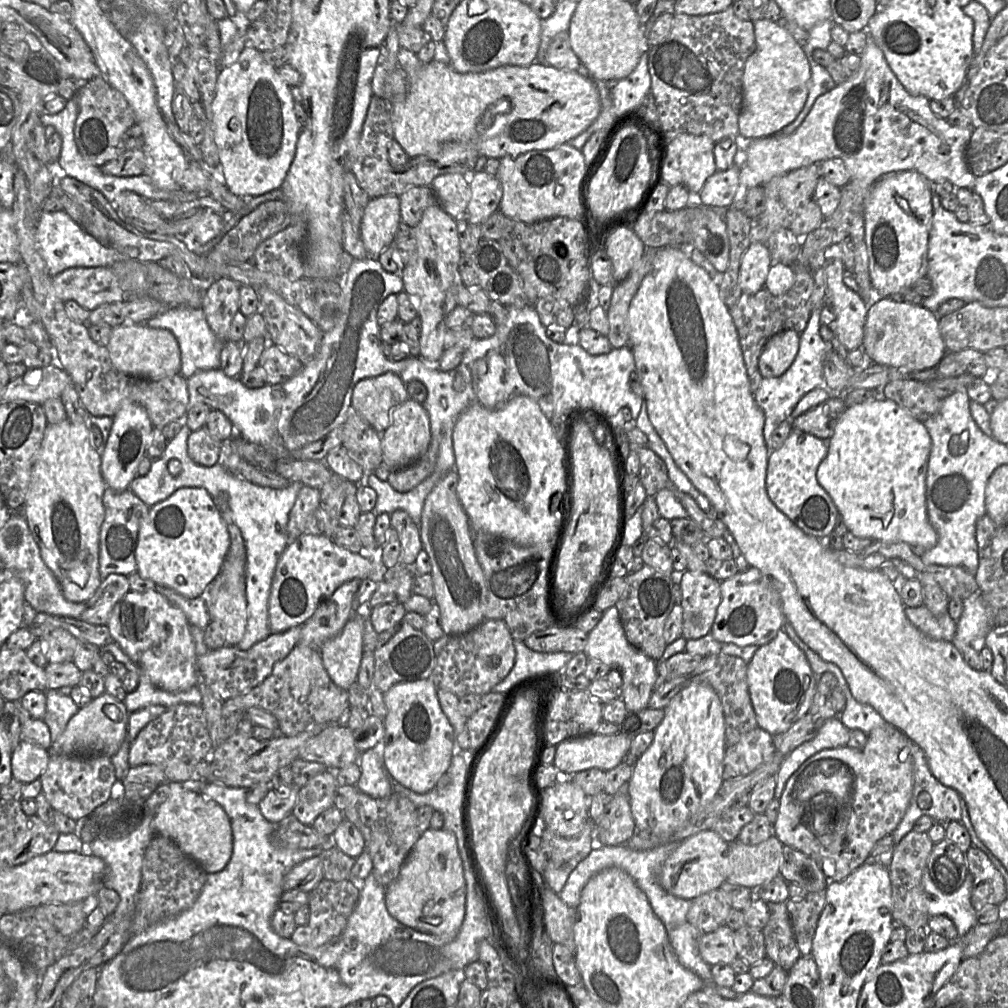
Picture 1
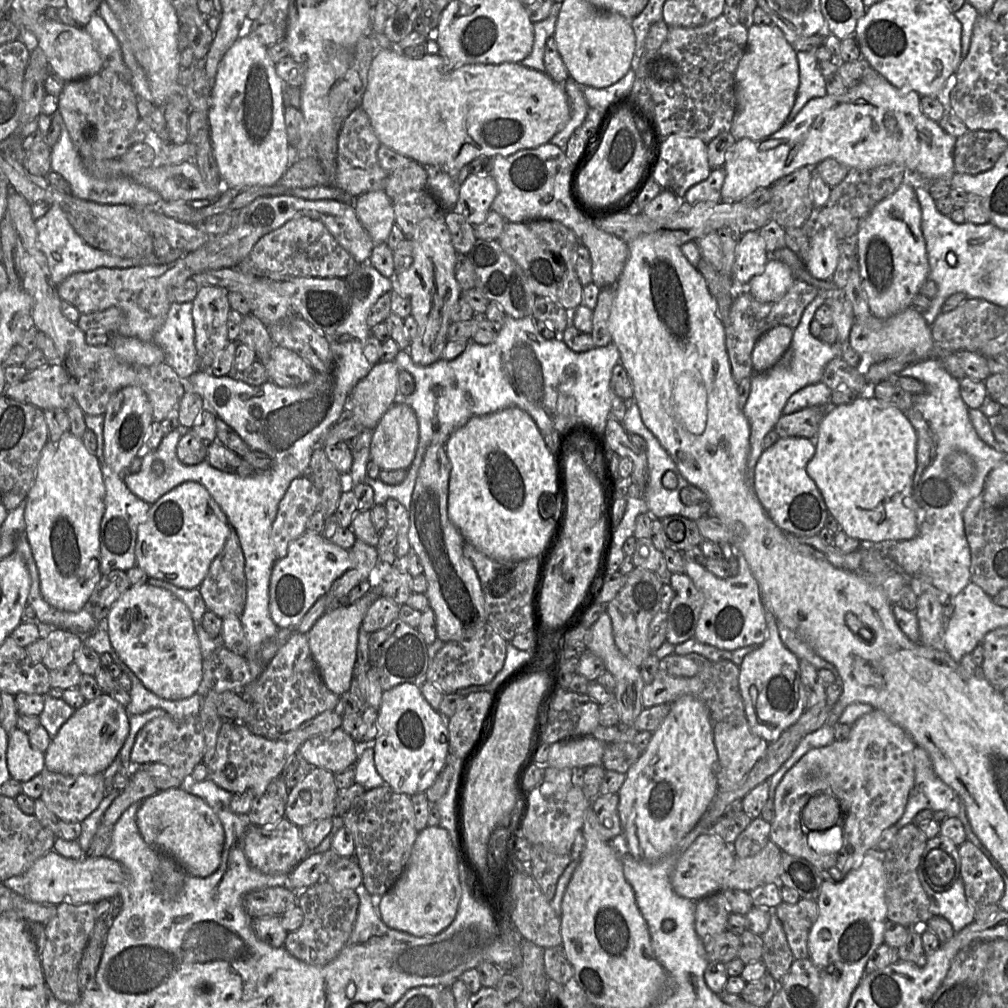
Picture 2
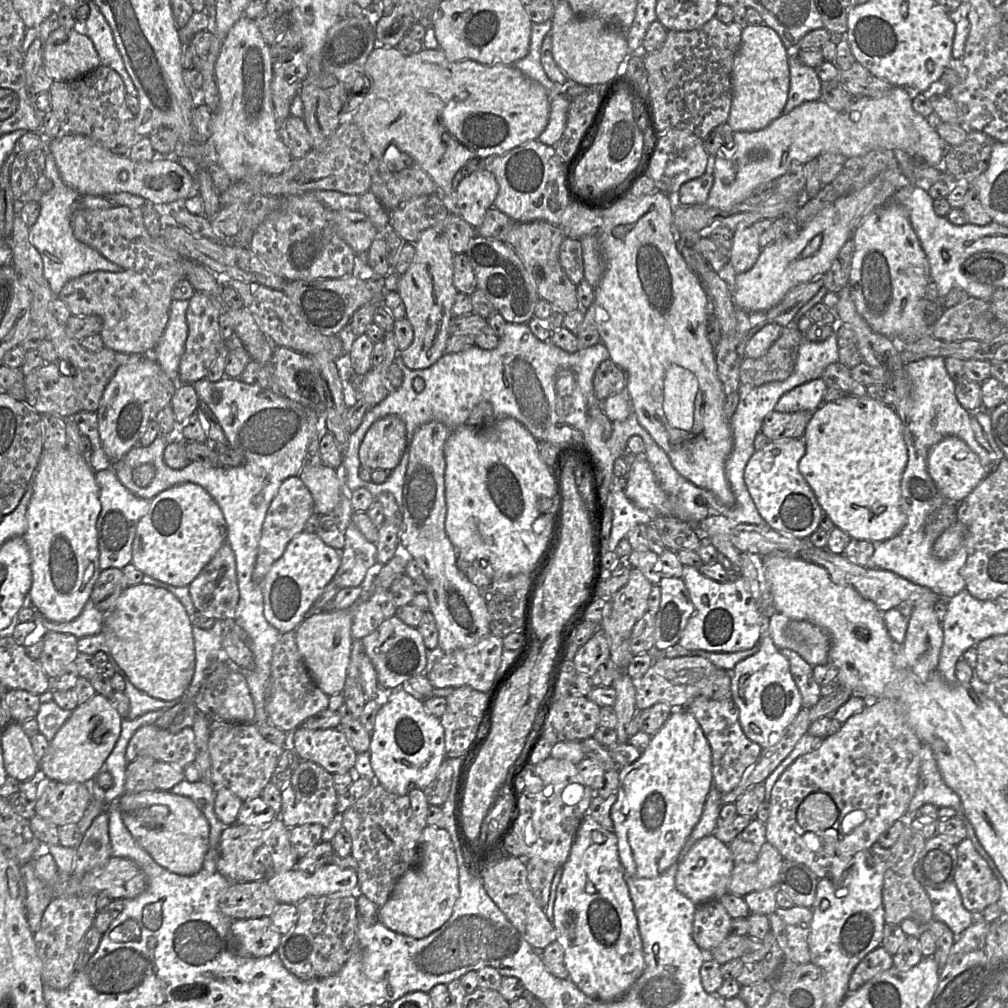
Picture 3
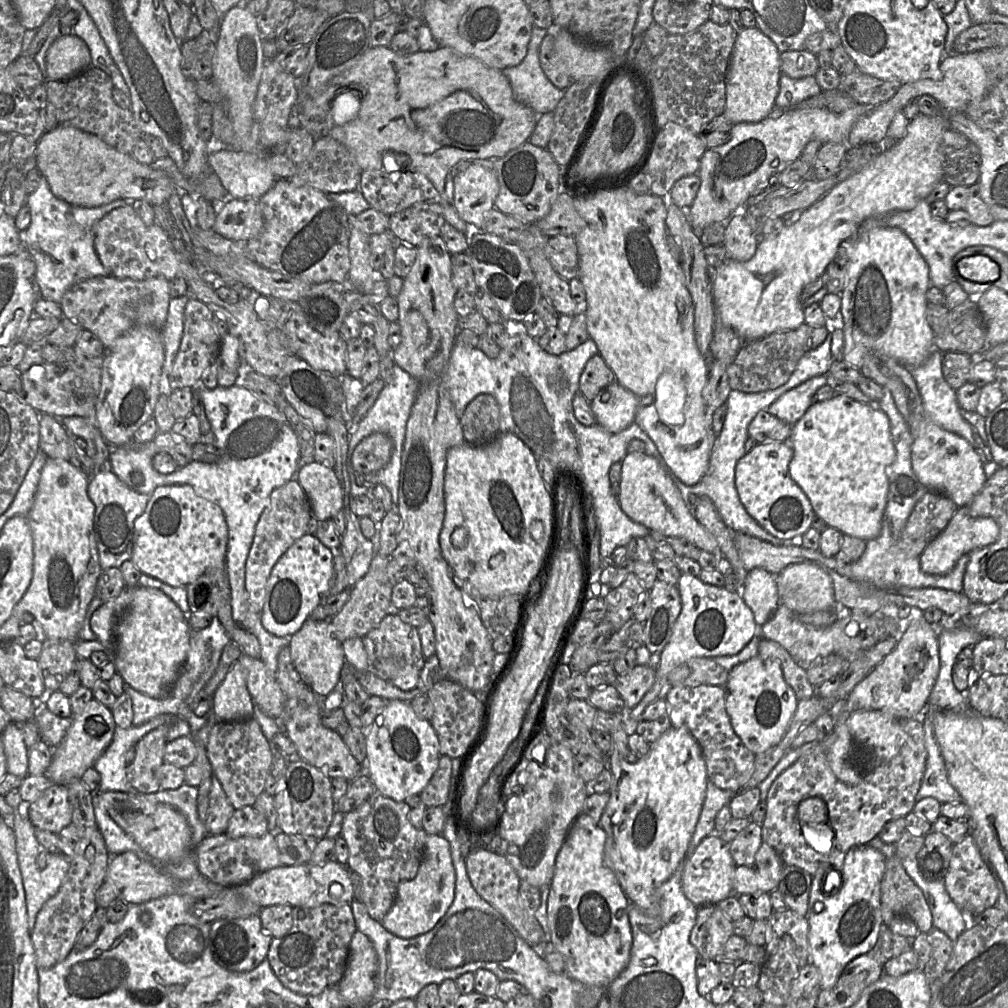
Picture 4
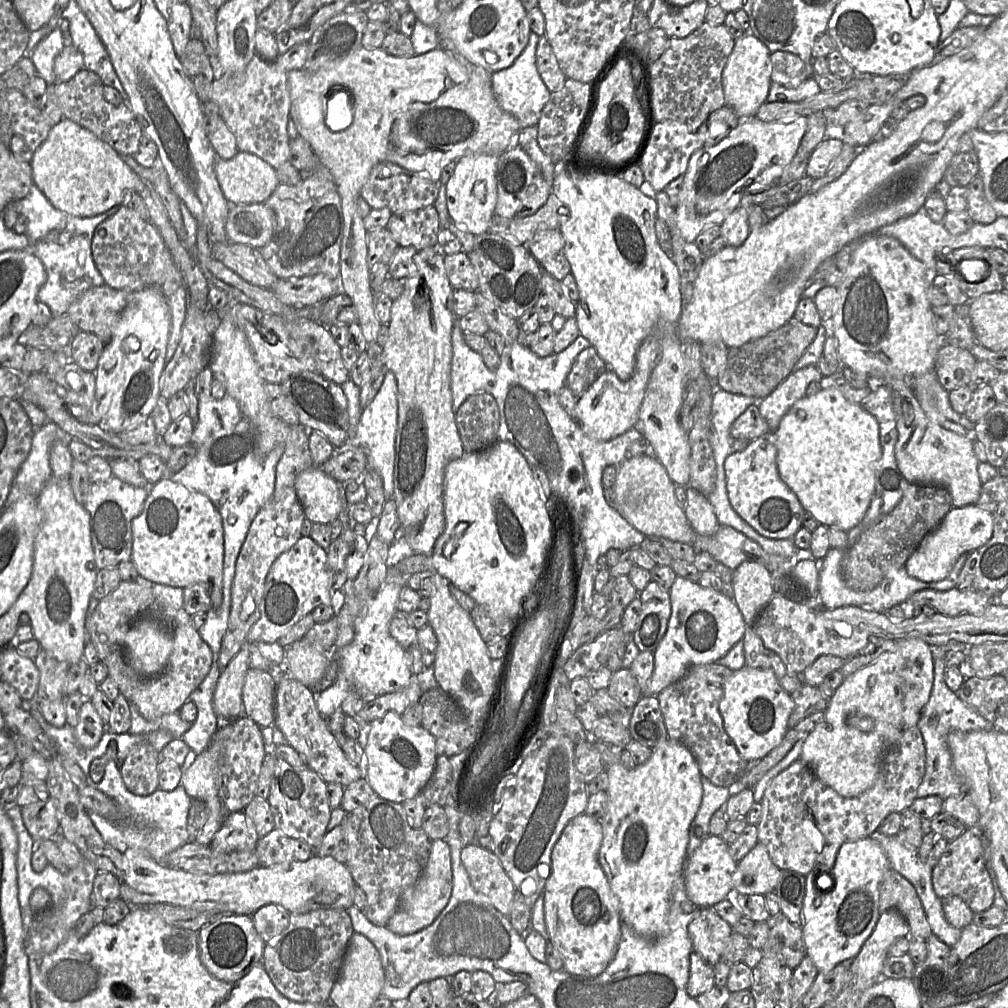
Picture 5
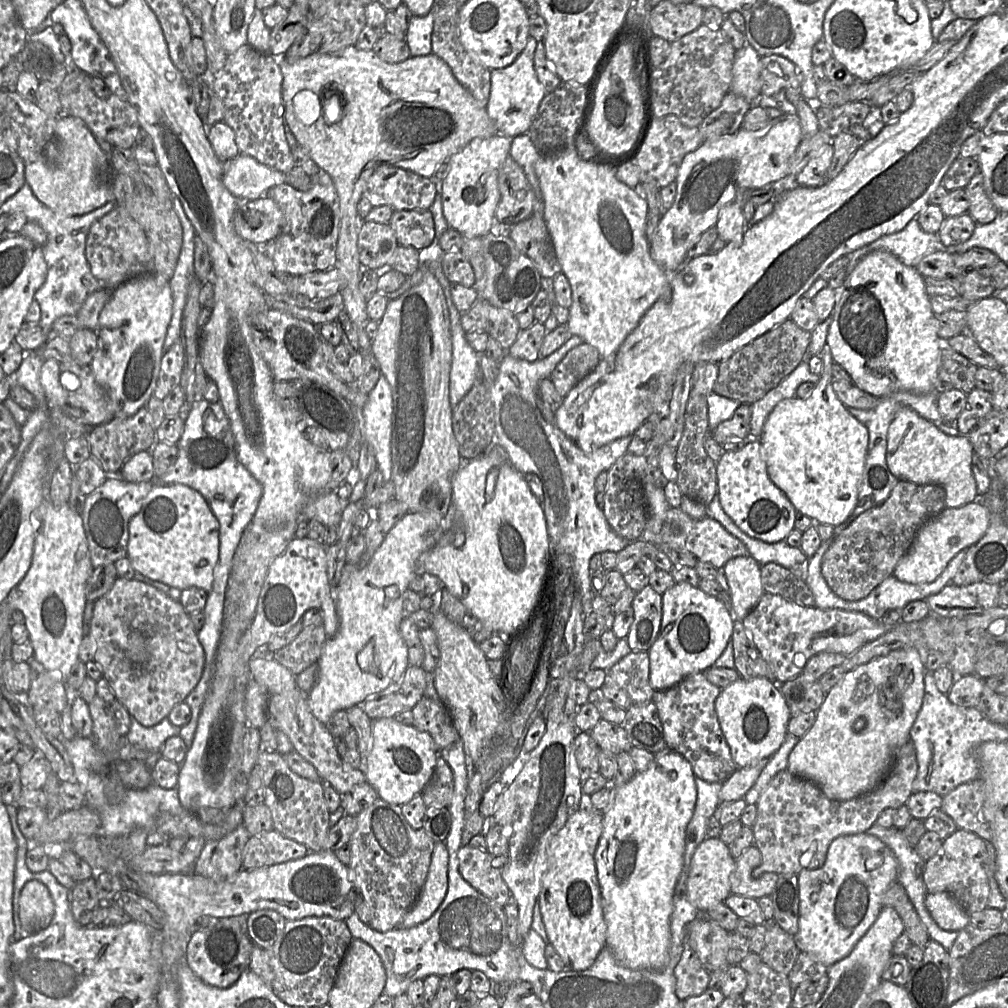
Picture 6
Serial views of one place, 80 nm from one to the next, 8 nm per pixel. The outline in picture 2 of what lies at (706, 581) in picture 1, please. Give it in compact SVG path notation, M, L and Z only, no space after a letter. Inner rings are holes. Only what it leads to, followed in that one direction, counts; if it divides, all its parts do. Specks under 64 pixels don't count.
M684 573L671 575L669 585L675 596L667 612L665 640L676 646L693 638L705 599Z

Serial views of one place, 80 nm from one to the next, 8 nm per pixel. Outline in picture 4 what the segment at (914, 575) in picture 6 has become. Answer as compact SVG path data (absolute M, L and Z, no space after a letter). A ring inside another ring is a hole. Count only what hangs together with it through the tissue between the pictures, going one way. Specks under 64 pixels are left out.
M958 507L945 529L934 538L919 556L921 570L931 575L944 575L952 570L963 554L973 549L986 546L996 540L999 528L993 518L972 517L968 507Z

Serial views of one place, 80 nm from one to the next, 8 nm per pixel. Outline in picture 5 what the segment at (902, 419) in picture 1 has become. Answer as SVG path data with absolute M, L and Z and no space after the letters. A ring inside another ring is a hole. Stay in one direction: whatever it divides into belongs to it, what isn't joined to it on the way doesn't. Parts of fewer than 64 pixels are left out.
M825 387L813 396L803 397L796 401L783 416L776 431L771 433L771 435L777 447L777 469L779 476L797 496L805 511L811 513L821 525L837 526L844 531L857 526L864 518L870 506L875 491L875 466L882 455L879 440L879 424L876 418L868 413L860 404L854 404L847 400L836 388Z

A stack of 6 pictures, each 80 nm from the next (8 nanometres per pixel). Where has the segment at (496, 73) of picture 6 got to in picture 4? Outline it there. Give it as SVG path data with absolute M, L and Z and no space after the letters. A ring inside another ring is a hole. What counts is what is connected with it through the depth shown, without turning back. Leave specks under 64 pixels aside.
M533 27L525 58L520 64L502 70L515 99L537 115L552 112L564 93L550 82L540 66L539 47L547 34L547 29Z

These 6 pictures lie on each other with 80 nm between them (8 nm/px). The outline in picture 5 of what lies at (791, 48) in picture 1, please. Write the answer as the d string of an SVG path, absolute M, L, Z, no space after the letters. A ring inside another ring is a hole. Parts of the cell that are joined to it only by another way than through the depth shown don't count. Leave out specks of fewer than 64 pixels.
M750 32L735 40L734 48L722 73L725 104L740 117L755 117L762 104L767 102L771 86L771 52Z

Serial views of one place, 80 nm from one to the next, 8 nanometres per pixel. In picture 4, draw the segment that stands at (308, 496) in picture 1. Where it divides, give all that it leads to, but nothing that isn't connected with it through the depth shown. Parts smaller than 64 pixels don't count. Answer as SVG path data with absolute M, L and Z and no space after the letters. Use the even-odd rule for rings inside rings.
M295 478L274 490L270 495L269 503L256 524L253 542L245 565L245 589L250 610L262 611L267 581L274 565L289 547L306 534L307 525L312 516L307 494Z

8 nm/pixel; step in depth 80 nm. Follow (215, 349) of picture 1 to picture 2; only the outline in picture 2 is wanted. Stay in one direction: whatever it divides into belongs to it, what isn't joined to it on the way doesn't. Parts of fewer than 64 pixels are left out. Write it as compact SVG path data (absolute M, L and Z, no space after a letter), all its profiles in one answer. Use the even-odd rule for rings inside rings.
M192 302L171 303L163 325L153 338L156 345L164 351L164 363L172 367L183 380L188 379L191 375L201 370L195 347L192 307Z

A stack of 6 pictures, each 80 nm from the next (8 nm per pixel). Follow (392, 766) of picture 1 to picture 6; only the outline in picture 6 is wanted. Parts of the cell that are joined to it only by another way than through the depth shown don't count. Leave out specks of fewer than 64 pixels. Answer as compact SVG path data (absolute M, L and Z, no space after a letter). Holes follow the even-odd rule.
M393 717L373 720L372 746L366 759L366 781L380 799L401 806L420 795L434 772L438 754L428 732L401 724Z

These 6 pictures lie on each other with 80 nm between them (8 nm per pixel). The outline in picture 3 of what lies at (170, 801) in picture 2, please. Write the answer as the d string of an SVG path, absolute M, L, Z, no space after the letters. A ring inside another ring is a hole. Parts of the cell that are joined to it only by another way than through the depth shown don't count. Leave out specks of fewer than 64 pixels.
M170 791L123 793L116 799L128 831L137 843L161 866L179 875L198 873L209 848L209 822L188 797Z

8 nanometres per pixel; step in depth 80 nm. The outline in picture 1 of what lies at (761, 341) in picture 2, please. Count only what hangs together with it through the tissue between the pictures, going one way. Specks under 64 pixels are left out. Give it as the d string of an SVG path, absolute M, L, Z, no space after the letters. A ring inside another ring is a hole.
M781 331L766 342L758 360L762 377L781 376L793 363L799 349L800 333Z

